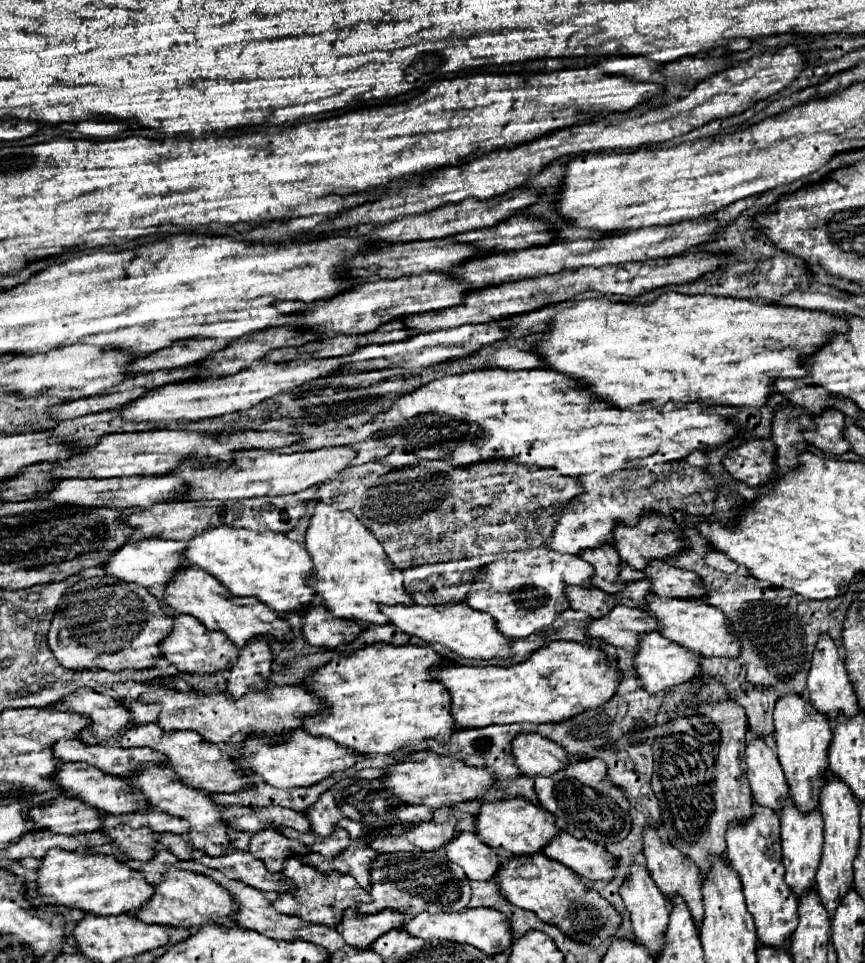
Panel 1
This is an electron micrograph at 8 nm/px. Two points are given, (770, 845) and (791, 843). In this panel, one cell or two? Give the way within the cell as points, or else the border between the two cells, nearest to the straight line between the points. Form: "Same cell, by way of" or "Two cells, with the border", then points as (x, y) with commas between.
Two cells, with the border (779, 813), (785, 879), (788, 886), (792, 889), (793, 895), (798, 897)

